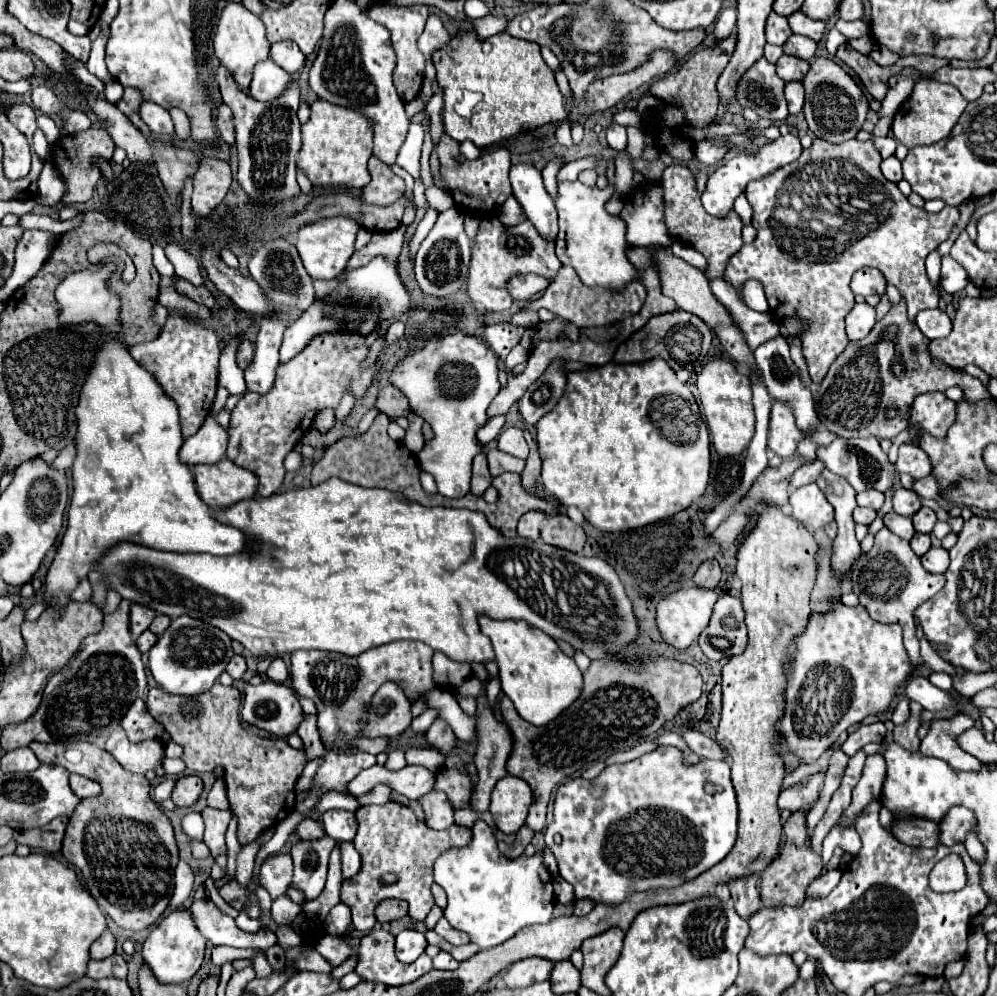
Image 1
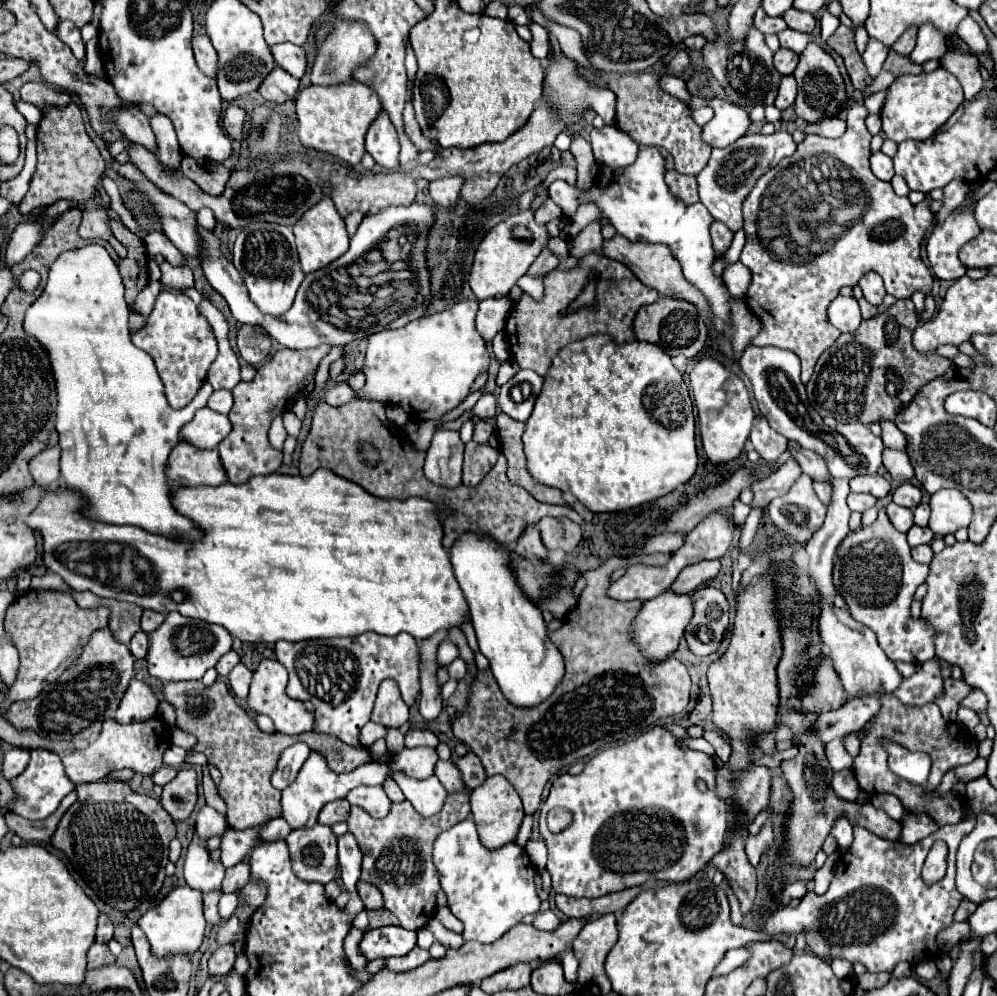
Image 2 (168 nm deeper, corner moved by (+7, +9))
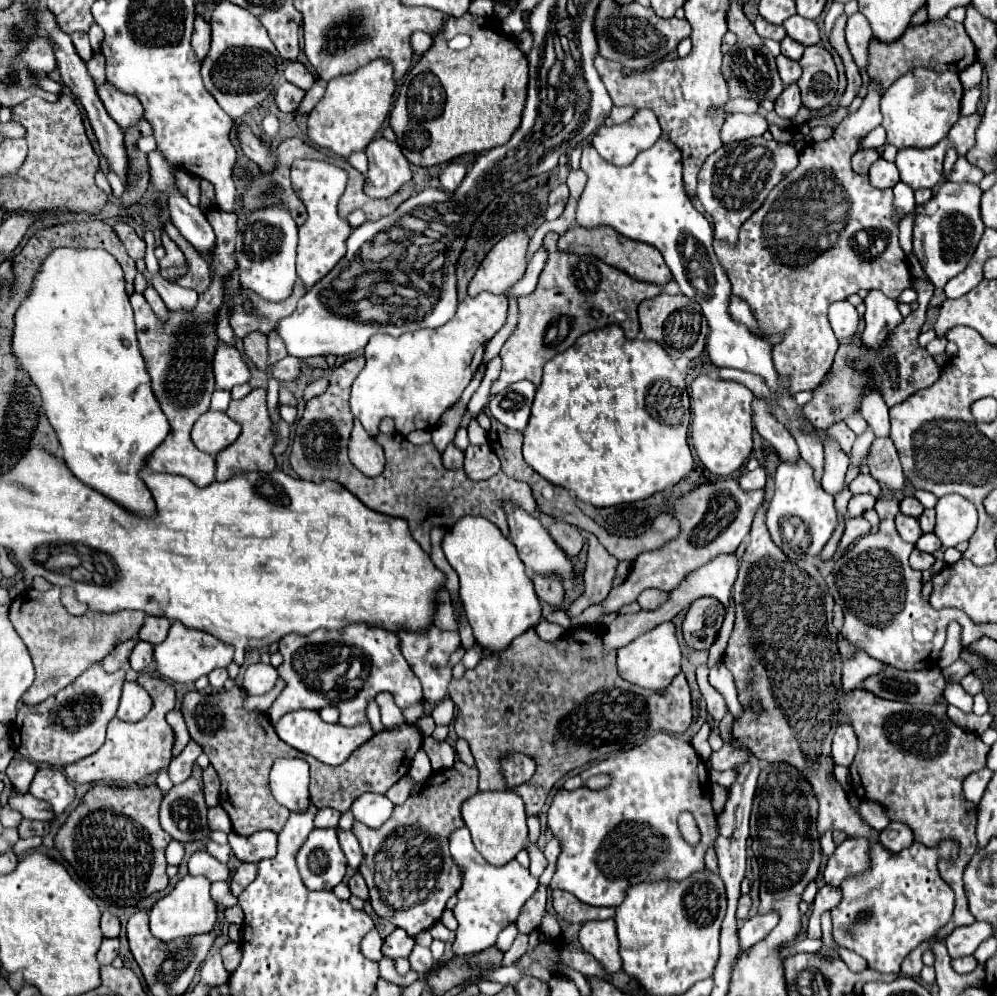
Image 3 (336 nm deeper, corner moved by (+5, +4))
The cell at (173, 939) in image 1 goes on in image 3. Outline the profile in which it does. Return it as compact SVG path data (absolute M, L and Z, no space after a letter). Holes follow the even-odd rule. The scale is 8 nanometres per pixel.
M185 876L177 882L177 886L149 912L149 928L155 938L161 942L171 942L175 938L189 938L195 934L209 934L213 930L215 918L217 918L217 906L211 900L209 894L211 882L203 876Z

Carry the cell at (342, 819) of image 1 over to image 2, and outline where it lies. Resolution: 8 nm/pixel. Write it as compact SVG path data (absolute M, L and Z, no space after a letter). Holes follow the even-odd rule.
M339 799L339 801L327 803L321 809L319 823L321 825L335 825L339 821L347 821L347 817L349 817L349 801L347 799Z

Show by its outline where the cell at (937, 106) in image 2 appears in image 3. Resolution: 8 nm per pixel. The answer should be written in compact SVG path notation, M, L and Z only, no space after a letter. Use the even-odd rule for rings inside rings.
M915 68L893 82L881 98L883 128L887 130L887 144L895 148L931 148L943 140L949 128L959 118L963 96L963 84L957 72L935 72L925 68Z

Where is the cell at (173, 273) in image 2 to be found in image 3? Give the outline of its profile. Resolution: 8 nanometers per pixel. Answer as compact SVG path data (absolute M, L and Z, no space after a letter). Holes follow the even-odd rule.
M163 234L163 246L165 246L167 254L163 260L159 260L161 268L183 268L187 264L185 254L175 246L175 242L167 234Z

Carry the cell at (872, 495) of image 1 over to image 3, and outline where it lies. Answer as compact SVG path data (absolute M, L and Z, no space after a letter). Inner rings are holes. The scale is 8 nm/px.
M859 474L851 484L849 490L853 494L871 494L875 498L881 498L881 486L871 474Z

